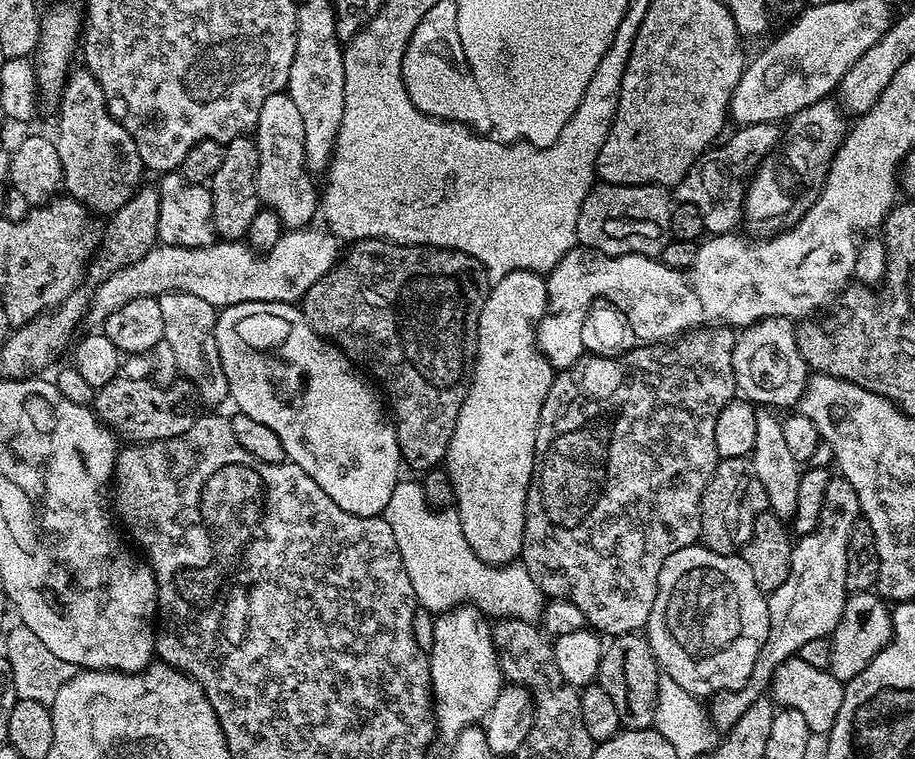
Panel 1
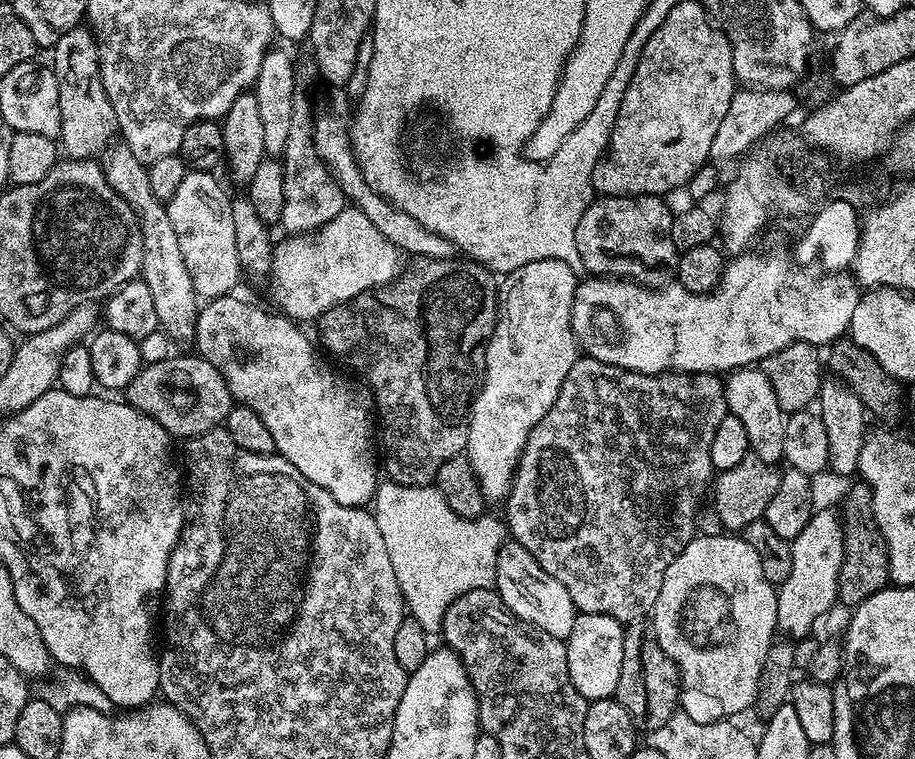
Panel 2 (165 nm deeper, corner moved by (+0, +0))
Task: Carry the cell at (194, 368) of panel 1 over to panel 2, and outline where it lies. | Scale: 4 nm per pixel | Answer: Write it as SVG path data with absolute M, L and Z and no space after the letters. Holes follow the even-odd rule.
M116 143L107 149L102 167L106 182L110 182L114 191L136 211L142 230L140 276L146 286L150 286L150 295L154 298L154 310L158 310L158 322L162 332L172 340L191 341L196 335L198 297L193 283L190 282L186 262L182 258L182 246L178 246L178 234L174 234L174 226L170 223L167 203L158 199L154 190L150 190L147 167L138 162L138 158L134 158L127 144Z

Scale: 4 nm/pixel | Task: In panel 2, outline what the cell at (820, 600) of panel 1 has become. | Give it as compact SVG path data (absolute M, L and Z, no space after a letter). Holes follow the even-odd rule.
M831 508L813 511L806 529L791 541L791 572L777 591L777 629L787 637L807 637L821 617L831 611L838 600L837 582L844 557L844 527L841 515Z

